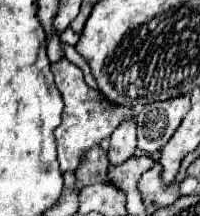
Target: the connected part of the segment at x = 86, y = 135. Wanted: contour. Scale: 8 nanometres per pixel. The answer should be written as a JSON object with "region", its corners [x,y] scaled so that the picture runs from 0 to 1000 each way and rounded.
{"region":[[[325,259],[255,296],[255,333],[275,352],[275,389],[315,444],[325,500],[315,500],[315,565],[285,583],[275,602],[275,648],[285,648],[285,713],[295,713],[295,759],[305,759],[305,796],[375,796],[415,741],[425,713],[495,676],[525,639],[555,630],[555,611],[635,546],[675,546],[685,519],[665,500],[635,491],[585,491],[545,463],[515,463],[505,426],[435,398],[425,352],[405,333],[395,306],[375,306],[365,287],[345,287]]]}

